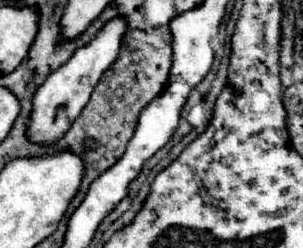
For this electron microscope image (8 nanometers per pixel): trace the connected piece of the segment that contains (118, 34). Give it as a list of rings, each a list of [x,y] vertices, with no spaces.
[[[124,17],[110,19],[88,45],[76,49],[62,67],[58,67],[56,71],[52,71],[48,75],[48,79],[38,87],[38,91],[34,95],[34,113],[32,113],[32,121],[28,125],[30,141],[52,145],[66,133],[66,129],[70,129],[72,121],[84,109],[86,101],[90,99],[92,89],[96,87],[96,83],[104,75],[104,71],[116,61],[126,29],[128,29],[128,23]]]

